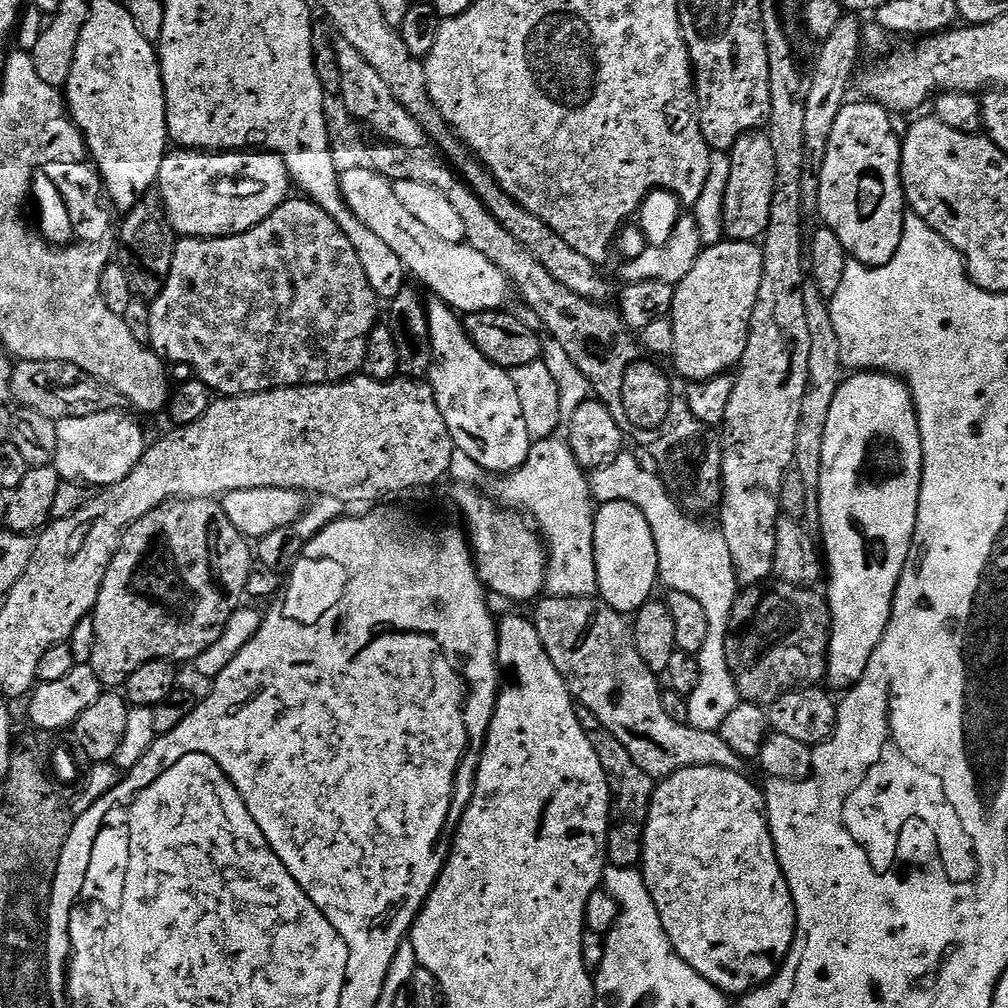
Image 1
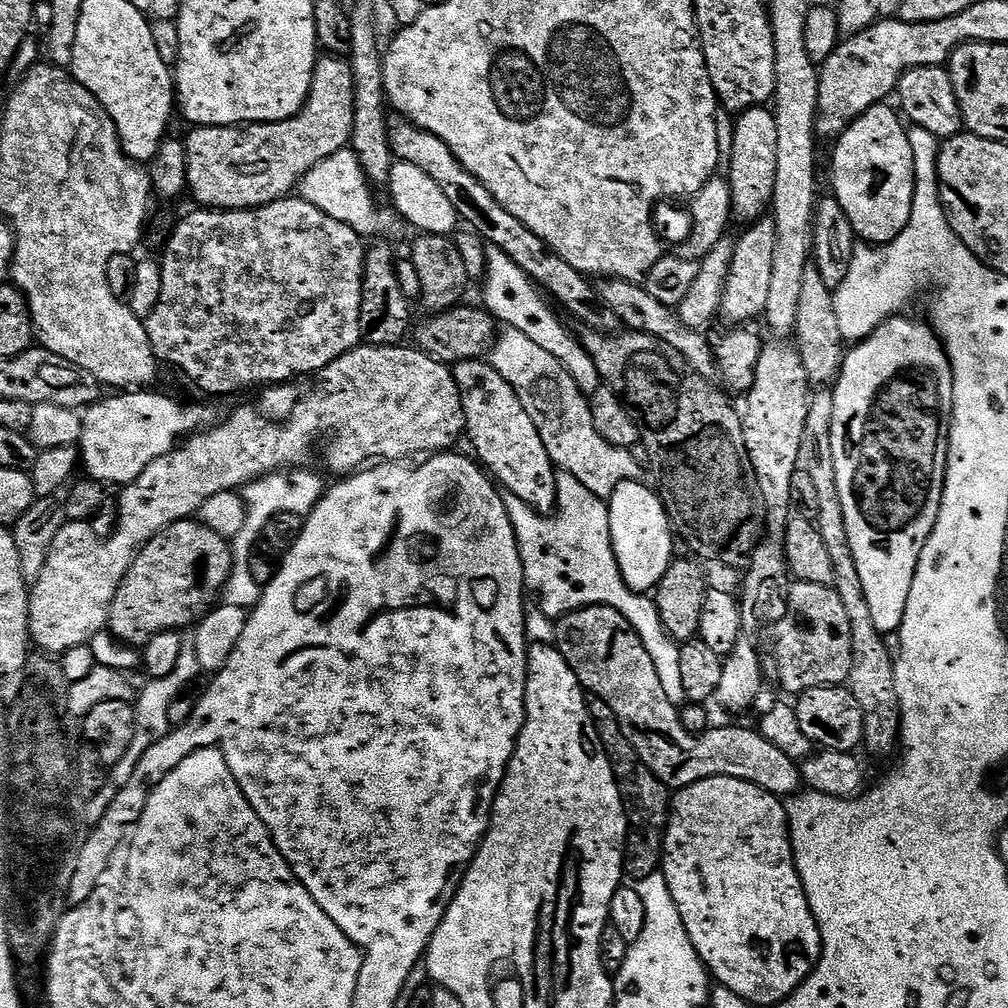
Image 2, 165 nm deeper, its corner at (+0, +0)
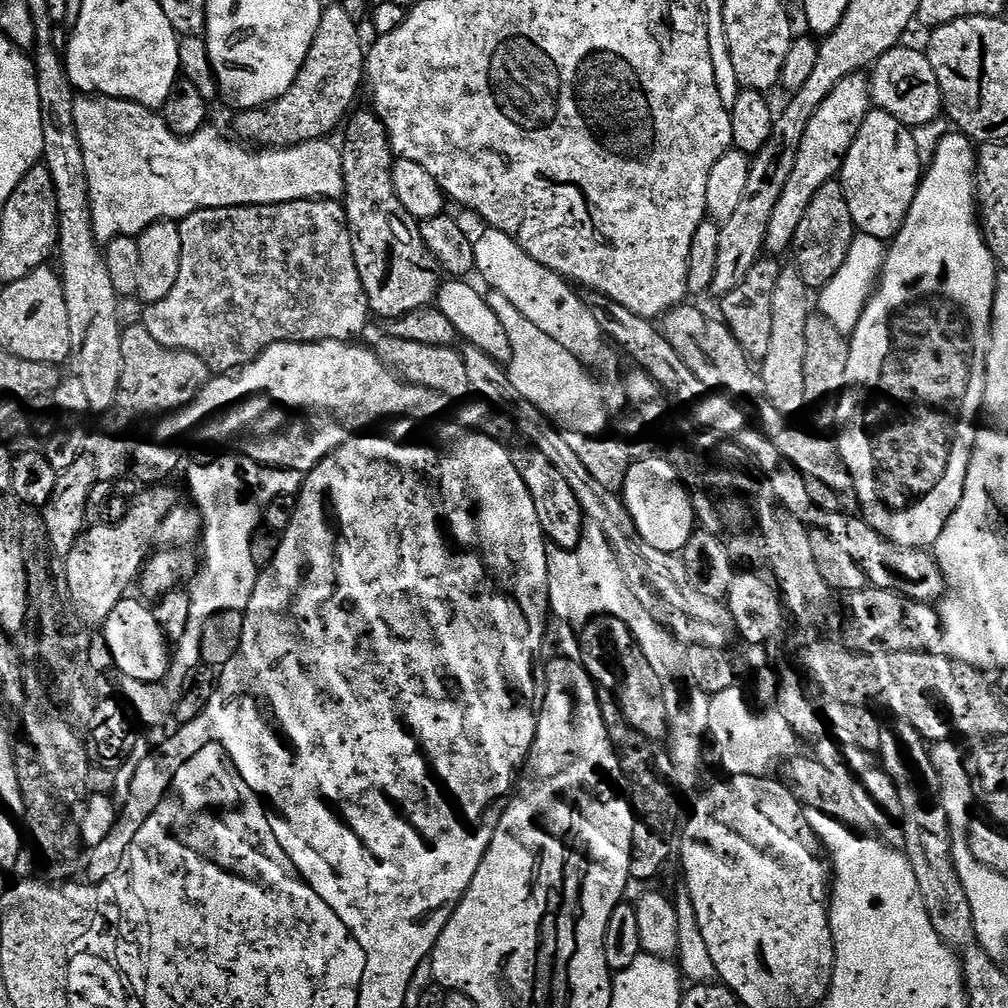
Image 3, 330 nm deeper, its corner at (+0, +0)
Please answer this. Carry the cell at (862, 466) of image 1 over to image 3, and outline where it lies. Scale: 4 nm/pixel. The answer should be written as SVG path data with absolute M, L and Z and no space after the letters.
M959 130L949 131L947 136L938 142L936 153L930 157L929 166L923 173L920 189L914 194L914 202L900 227L897 236L893 236L886 248L884 268L880 271L878 283L864 307L858 326L850 334L848 349L850 358L846 362L846 382L844 391L838 397L836 406L836 424L840 428L838 447L840 456L848 468L850 478L854 482L854 500L860 503L859 515L872 529L889 543L898 548L931 549L938 542L946 522L958 510L958 502L962 502L962 494L966 486L966 474L972 457L972 447L976 444L976 415L982 412L984 394L984 366L981 357L976 357L976 348L980 354L987 353L992 330L992 307L996 293L996 277L998 265L992 257L984 233L978 223L978 205L976 203L976 161L977 149Z

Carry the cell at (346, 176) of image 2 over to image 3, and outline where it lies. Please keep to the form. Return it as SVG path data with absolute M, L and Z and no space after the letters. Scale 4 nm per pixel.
M95 94L77 95L74 102L74 122L78 130L78 142L82 146L82 154L86 162L86 174L88 175L88 192L92 196L92 225L96 231L96 238L101 242L113 240L116 236L139 237L154 222L159 220L175 220L177 222L198 211L199 208L237 208L238 206L250 206L251 204L281 204L282 202L294 202L295 200L340 200L344 194L344 175L342 174L342 152L339 147L331 144L332 140L311 140L294 144L286 148L264 146L261 152L255 152L252 148L243 148L240 144L231 144L218 129L213 126L199 128L192 136L181 136L179 132L164 121L159 111L147 108L141 104L135 104L133 100L112 100L109 96Z

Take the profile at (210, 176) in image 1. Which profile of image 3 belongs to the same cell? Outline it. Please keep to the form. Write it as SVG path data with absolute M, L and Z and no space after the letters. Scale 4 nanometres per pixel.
M334 2L320 13L318 34L314 34L314 42L310 46L310 54L306 54L306 62L302 70L298 70L298 78L294 86L275 104L269 104L259 110L248 110L243 113L240 120L240 132L252 140L271 142L275 147L286 148L311 140L323 140L329 137L336 126L349 115L348 107L356 100L356 91L366 78L366 44L360 41L361 25L346 12L340 2Z

